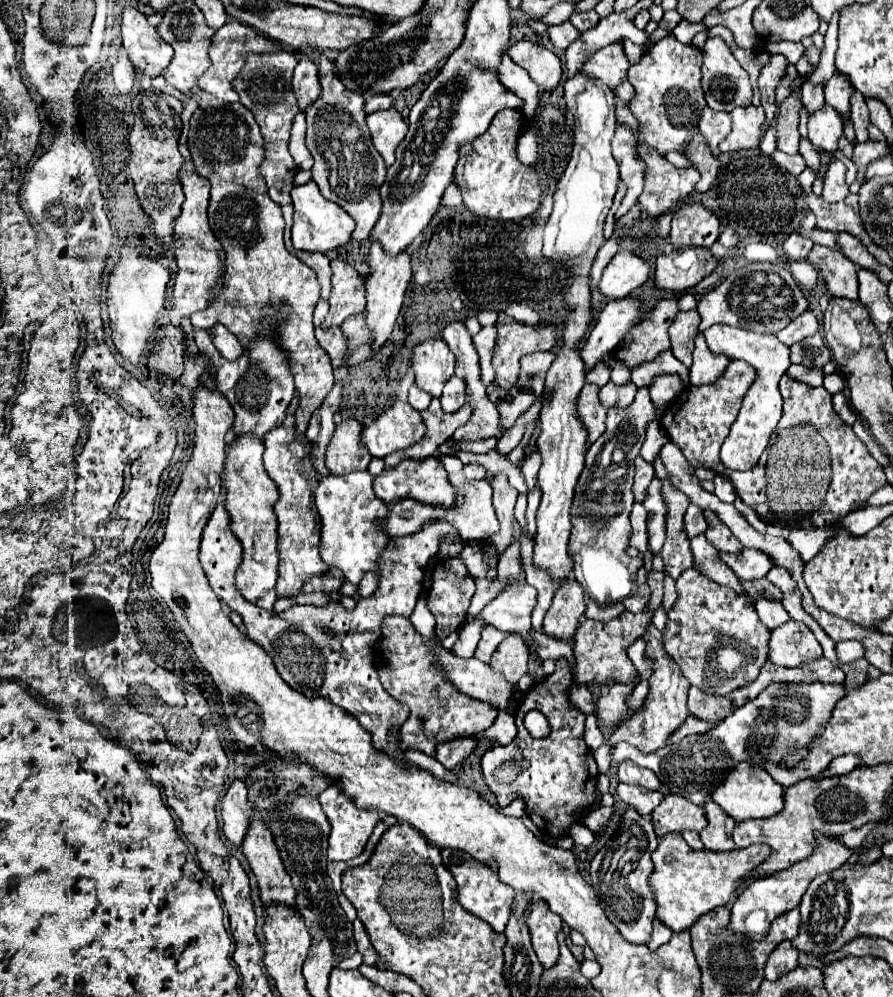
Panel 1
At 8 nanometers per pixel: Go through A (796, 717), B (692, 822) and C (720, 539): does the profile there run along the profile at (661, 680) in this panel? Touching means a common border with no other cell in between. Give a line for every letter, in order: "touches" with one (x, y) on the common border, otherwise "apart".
A: touches (637, 748)
B: apart
C: apart

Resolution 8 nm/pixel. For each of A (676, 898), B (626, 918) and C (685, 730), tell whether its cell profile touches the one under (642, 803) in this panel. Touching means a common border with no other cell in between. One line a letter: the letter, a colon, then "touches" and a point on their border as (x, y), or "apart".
A: apart
B: touches (637, 812)
C: apart

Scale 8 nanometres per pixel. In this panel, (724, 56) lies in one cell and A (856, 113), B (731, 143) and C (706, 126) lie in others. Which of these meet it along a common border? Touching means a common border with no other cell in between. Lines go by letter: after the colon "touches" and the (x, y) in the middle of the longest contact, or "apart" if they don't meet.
A: apart
B: touches (739, 106)
C: touches (716, 110)

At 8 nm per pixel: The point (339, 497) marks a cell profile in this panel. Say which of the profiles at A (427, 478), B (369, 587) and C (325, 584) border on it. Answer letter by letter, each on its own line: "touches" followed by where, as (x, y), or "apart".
A: touches (377, 495)
B: touches (365, 573)
C: touches (339, 569)

